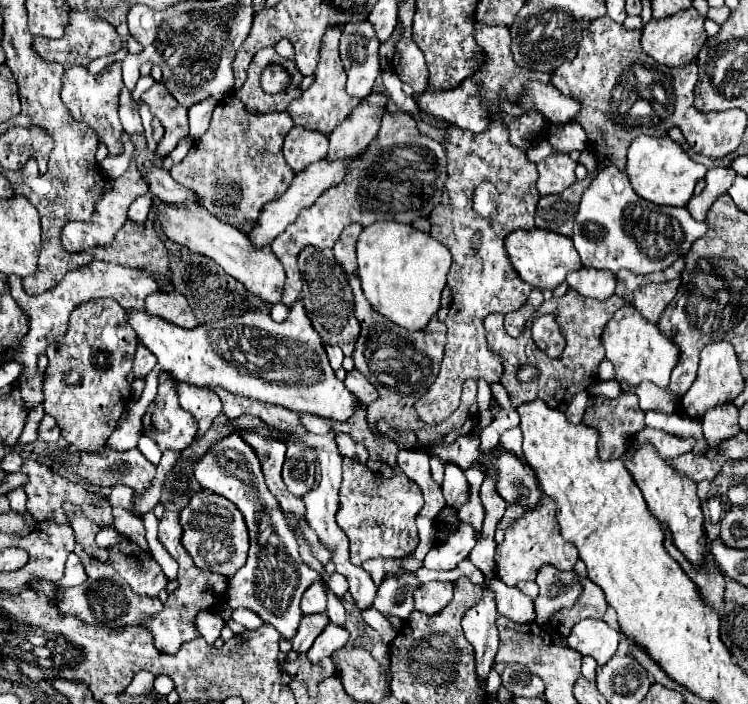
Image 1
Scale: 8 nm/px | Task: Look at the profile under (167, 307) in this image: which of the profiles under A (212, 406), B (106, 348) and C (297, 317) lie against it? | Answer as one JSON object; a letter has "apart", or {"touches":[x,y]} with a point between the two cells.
{"A":"apart","B":"apart","C":{"touches":[169,321]}}

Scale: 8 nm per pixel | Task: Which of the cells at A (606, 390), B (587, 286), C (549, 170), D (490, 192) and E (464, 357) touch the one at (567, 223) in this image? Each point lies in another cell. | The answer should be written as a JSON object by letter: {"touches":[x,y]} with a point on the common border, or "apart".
{"A":"apart","B":"apart","C":{"touches":[559,192]},"D":"apart","E":{"touches":[535,211]}}

